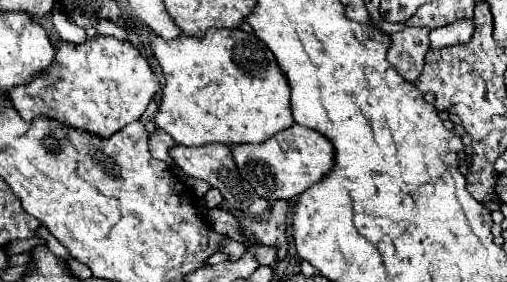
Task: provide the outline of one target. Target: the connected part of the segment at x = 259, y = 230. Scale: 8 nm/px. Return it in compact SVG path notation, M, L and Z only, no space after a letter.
M275 201L269 221L247 219L247 217L239 219L247 235L257 237L263 245L277 245L279 249L277 261L281 261L287 255L287 231L285 229L287 229L287 213L291 205L293 201Z

